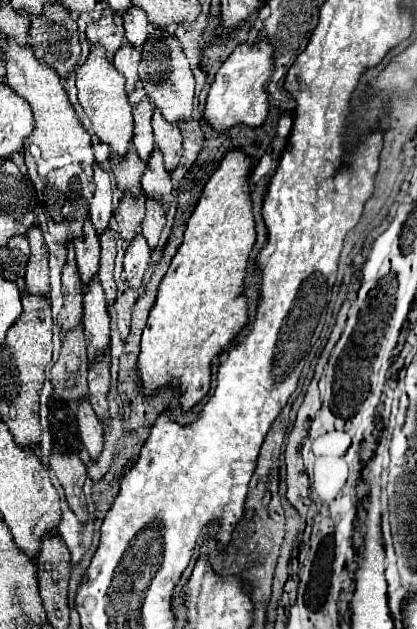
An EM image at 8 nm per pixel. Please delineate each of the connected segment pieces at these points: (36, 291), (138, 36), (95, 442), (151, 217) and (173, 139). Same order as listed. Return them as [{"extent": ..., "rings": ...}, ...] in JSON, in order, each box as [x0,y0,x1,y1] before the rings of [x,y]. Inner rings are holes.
[{"extent":[25,227,49,295],"rings":[[[31,227],[25,235],[31,245],[31,257],[27,265],[27,291],[31,295],[47,295],[49,293],[49,265],[47,265],[47,245],[43,241],[43,233],[39,227]]]},{"extent":[123,7,149,49],"rings":[[[131,7],[129,13],[123,15],[125,39],[127,39],[133,47],[141,49],[143,43],[147,41],[147,25],[149,25],[149,21],[147,21],[145,11],[141,11],[139,7]]]},{"extent":[77,399,103,461],"rings":[[[83,399],[79,403],[79,411],[77,411],[77,425],[79,425],[79,433],[81,433],[81,441],[85,445],[85,449],[89,451],[89,457],[93,461],[99,459],[101,451],[103,451],[103,425],[97,419],[95,411],[89,407],[89,401]]]},{"extent":[141,199,165,249],"rings":[[[147,199],[147,215],[145,215],[141,233],[147,239],[151,249],[157,247],[163,227],[165,227],[165,207],[161,207],[161,203],[149,203],[149,199]]]},{"extent":[153,109,183,171],"rings":[[[155,109],[153,113],[153,133],[155,133],[155,145],[163,153],[163,161],[167,171],[173,171],[183,155],[183,145],[181,145],[181,133],[179,127],[173,123],[165,123],[163,115]]]}]

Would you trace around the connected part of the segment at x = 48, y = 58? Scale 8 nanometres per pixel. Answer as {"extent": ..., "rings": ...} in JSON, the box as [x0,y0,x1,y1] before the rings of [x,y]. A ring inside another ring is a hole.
{"extent":[29,3,81,77],"rings":[[[51,3],[49,7],[45,7],[45,15],[37,15],[37,19],[31,19],[29,45],[33,47],[39,61],[51,65],[59,73],[59,77],[69,77],[75,71],[75,63],[79,61],[81,53],[77,21],[65,11],[65,7],[61,7],[61,3]]]}

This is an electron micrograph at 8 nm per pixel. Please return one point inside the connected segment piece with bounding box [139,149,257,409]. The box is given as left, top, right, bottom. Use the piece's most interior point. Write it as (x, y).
(200, 308)

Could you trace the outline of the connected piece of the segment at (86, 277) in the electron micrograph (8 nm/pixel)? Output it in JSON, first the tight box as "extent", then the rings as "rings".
{"extent":[73,219,99,289],"rings":[[[87,219],[85,221],[85,227],[83,227],[83,233],[85,233],[85,239],[77,239],[73,241],[75,245],[75,259],[77,259],[77,271],[81,275],[81,283],[83,283],[83,289],[87,289],[99,269],[99,237],[97,237],[97,231],[93,229],[91,221]]]}

